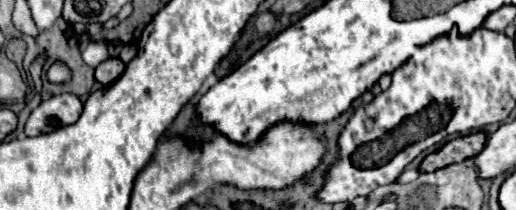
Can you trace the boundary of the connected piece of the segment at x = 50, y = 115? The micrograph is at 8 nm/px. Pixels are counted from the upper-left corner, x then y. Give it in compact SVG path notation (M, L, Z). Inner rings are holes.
M60 93L42 101L26 121L26 135L34 137L40 133L50 133L58 127L72 125L82 115L82 101L74 93Z

